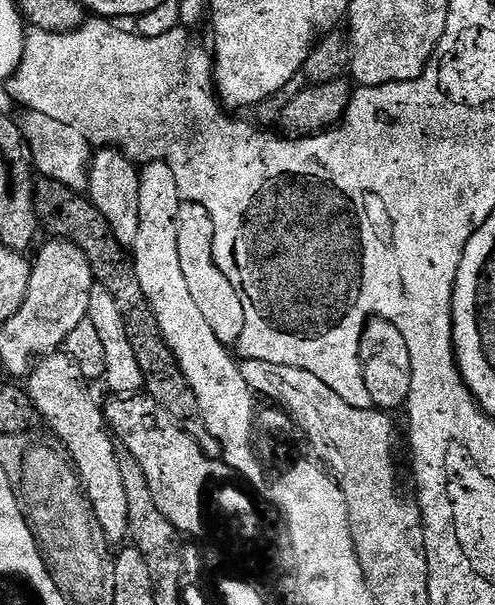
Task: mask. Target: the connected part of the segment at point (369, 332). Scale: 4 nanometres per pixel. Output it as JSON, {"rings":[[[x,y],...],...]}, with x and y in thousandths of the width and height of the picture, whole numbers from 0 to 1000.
{"rings":[[[752,526],[741,531],[729,552],[725,574],[723,620],[729,641],[741,646],[752,669],[766,678],[812,676],[830,650],[834,605],[826,592],[826,572],[814,557],[814,544],[794,539],[794,532]]]}

